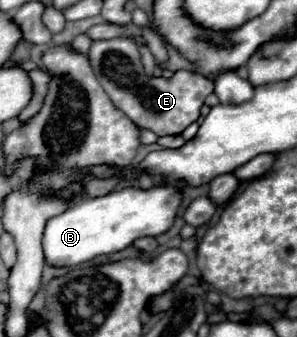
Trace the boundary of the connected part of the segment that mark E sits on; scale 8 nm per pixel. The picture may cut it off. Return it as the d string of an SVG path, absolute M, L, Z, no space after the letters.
M120 37L94 41L88 57L92 59L92 69L112 103L124 111L140 129L150 129L158 137L180 135L188 125L198 121L204 99L214 91L214 81L194 71L180 69L170 79L146 75L138 45L132 39Z

